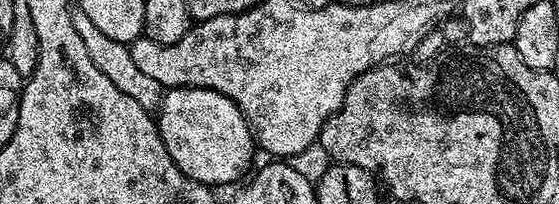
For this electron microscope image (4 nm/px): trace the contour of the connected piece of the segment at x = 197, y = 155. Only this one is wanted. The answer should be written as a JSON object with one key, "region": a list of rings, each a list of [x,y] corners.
{"region":[[[212,89],[166,90],[157,110],[157,124],[165,143],[165,151],[169,151],[173,163],[177,163],[177,167],[181,167],[181,171],[189,175],[189,179],[199,181],[202,185],[218,187],[233,184],[250,167],[251,156],[257,153],[257,142],[251,132],[251,125],[237,103]]]}

